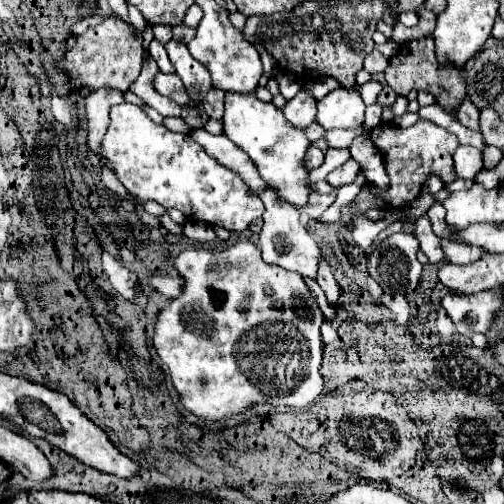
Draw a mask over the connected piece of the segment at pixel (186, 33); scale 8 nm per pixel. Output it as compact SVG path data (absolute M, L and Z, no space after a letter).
M179 24L173 28L173 38L183 42L183 44L189 44L193 40L193 34L195 34L195 28L189 28L185 24Z

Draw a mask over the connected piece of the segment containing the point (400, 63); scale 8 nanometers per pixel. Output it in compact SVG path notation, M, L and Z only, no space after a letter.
M419 38L419 40L411 40L411 42L403 44L399 48L399 52L393 58L389 58L389 66L385 70L385 80L395 90L395 94L401 94L401 96L407 96L409 90L417 90L417 92L425 90L425 92L433 94L435 102L439 106L445 106L445 110L449 110L451 114L455 114L459 104L465 100L465 78L463 78L461 70L457 70L453 66L437 64L433 38Z

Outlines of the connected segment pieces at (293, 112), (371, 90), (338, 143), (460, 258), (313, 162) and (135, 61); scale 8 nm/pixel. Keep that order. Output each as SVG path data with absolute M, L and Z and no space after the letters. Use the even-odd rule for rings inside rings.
M299 90L295 94L295 98L291 98L283 108L281 112L285 114L285 120L289 120L291 126L301 126L301 128L307 128L313 120L315 120L315 114L317 114L317 102L315 98L305 92L305 90Z
M367 82L367 84L363 84L363 86L361 86L361 96L363 96L365 106L372 105L376 101L380 91L381 84L377 84L377 82Z
M333 129L325 132L323 138L327 142L327 148L349 148L357 132L360 130Z
M443 240L443 252L445 252L445 258L453 264L471 264L485 254L481 248L469 246L459 240Z
M309 148L307 154L305 154L305 164L313 170L313 168L317 168L317 166L323 164L323 158L325 158L323 150L319 150L319 148Z
M105 18L97 26L89 26L85 34L77 36L75 46L67 48L65 56L55 62L61 68L75 90L99 90L103 86L127 92L131 82L139 76L143 64L143 38L121 18ZM137 34L137 38L135 38Z

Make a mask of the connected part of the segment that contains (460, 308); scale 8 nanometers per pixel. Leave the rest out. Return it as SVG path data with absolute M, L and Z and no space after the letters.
M479 292L479 294L447 294L441 300L447 316L453 320L455 328L463 336L475 332L487 332L495 320L497 310L503 306L503 292Z

